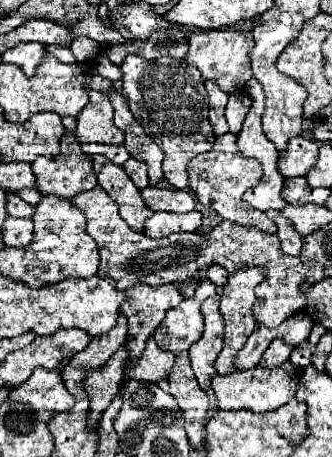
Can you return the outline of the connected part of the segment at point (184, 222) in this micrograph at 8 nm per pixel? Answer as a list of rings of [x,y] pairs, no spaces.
[[[157,211],[151,219],[147,219],[147,225],[143,229],[149,237],[167,237],[171,233],[179,231],[197,231],[203,225],[203,213],[201,211],[189,211],[189,213],[167,213]]]

